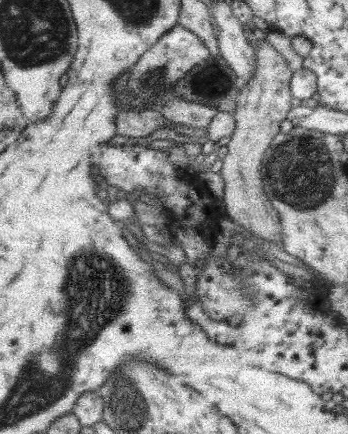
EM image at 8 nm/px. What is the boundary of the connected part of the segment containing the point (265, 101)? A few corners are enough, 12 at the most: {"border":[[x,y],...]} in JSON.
{"border":[[266,38],[239,92],[219,172],[223,212],[280,243],[260,166],[293,72]]}

